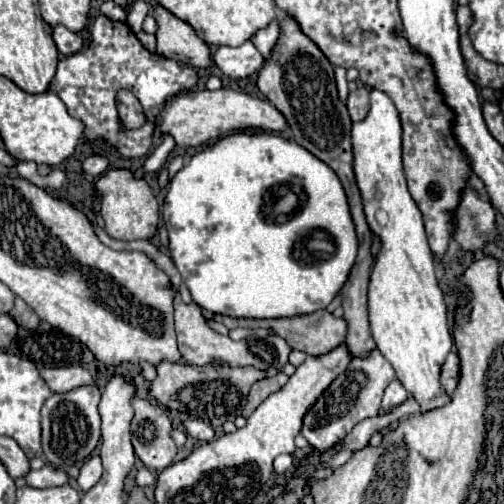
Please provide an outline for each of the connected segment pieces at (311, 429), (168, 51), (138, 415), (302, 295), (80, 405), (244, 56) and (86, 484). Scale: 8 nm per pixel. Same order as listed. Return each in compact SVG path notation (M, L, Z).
M377 348L367 352L365 356L353 358L349 368L333 380L329 390L325 390L321 398L315 402L315 406L307 412L301 434L309 440L313 450L331 448L331 444L339 442L339 436L343 436L347 428L353 428L359 420L365 420L367 416L375 416L379 412L383 390L393 378L395 378L395 370L381 356Z
M155 4L151 16L157 20L157 54L179 60L193 68L207 68L211 64L209 46L195 34L195 30Z
M135 398L135 416L131 422L131 442L139 460L153 472L173 464L177 456L175 440L171 438L171 420L155 400Z
M233 132L229 136L215 140L211 146L203 148L201 152L193 154L189 164L183 166L169 182L169 192L165 196L161 216L169 232L169 252L181 274L183 284L189 288L193 302L211 314L223 314L233 318L291 318L291 316L303 316L317 310L325 310L335 298L335 294L343 288L357 256L355 226L351 222L343 186L335 176L335 172L297 142L273 132L255 132L255 134Z
M79 386L65 394L51 394L41 408L41 428L43 428L43 452L47 460L65 468L75 462L85 460L97 446L101 438L101 416L97 410L101 392L97 386Z
M247 40L241 46L235 46L235 48L219 46L217 52L213 54L213 62L225 76L235 78L235 80L247 78L263 66L263 58L259 56L259 52L251 40Z
M89 456L83 466L81 466L81 474L77 478L77 484L81 486L83 492L87 492L91 486L95 486L101 478L101 472L103 472L103 464L101 464L101 458L99 456Z

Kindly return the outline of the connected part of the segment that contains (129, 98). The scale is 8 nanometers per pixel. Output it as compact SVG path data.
M129 90L117 92L117 112L119 112L119 120L123 122L125 130L141 128L147 122L139 100Z

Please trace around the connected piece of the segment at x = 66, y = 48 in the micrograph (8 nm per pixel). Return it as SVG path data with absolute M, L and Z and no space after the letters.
M63 26L53 28L53 40L55 40L55 44L63 56L71 56L71 54L79 52L83 46L83 38L79 34L63 28Z

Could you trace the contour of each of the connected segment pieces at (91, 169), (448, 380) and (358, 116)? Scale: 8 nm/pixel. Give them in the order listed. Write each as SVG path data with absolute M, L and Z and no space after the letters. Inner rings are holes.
M87 156L83 160L83 172L91 178L97 178L101 176L105 170L109 168L109 160L107 158L101 158L101 156Z
M453 350L447 356L447 360L445 360L443 368L441 368L441 386L443 386L443 390L447 394L457 388L457 376L459 376L459 358L457 358L457 352Z
M359 86L355 92L349 92L347 98L347 110L353 122L359 122L369 112L369 90L365 86Z

